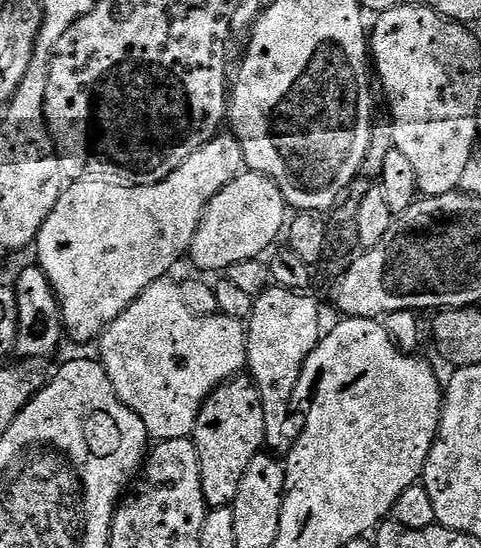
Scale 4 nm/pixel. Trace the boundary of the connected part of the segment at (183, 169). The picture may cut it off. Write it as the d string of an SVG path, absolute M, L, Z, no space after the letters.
M220 133L214 139L208 141L201 149L197 149L197 153L193 153L193 157L189 157L189 161L185 161L185 165L181 165L173 173L169 173L169 177L165 177L165 181L161 181L157 185L118 187L117 185L105 185L101 181L75 181L70 185L64 186L57 205L53 205L53 213L49 213L45 225L41 225L39 236L35 238L33 247L34 250L39 250L37 266L49 277L49 281L55 290L55 296L59 298L59 308L63 310L63 325L66 334L70 338L72 335L79 343L87 343L90 339L92 341L98 340L103 332L107 330L107 326L117 317L121 317L121 313L125 313L125 309L129 309L129 305L133 305L133 301L137 301L137 297L141 297L141 293L145 293L145 289L149 289L149 285L153 285L157 280L164 278L170 272L167 270L182 255L184 258L190 252L191 242L197 233L199 222L209 205L209 201L213 201L213 197L217 197L217 193L221 193L221 189L225 185L232 183L239 175L242 175L244 170L243 150L239 140L235 138L234 134Z

